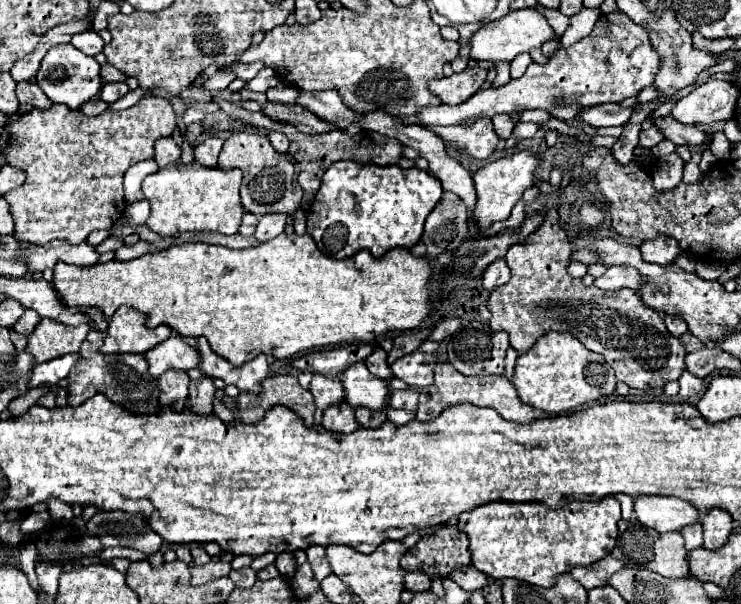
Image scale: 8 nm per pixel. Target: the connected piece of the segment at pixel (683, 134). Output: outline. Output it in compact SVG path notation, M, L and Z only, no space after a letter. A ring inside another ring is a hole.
M670 115L656 119L654 125L660 129L660 133L664 135L664 139L672 141L674 145L688 145L692 151L700 149L700 143L704 143L708 147L710 143L710 135L704 131L698 131L694 125L684 125L676 119L672 119Z

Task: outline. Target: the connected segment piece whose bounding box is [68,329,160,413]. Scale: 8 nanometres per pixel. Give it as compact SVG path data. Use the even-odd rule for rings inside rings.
M90 329L90 335L82 343L80 363L68 375L68 403L78 405L96 393L104 393L110 401L128 407L132 413L152 413L158 411L158 387L156 379L148 373L148 363L144 355L104 355L100 347L104 343L104 331Z

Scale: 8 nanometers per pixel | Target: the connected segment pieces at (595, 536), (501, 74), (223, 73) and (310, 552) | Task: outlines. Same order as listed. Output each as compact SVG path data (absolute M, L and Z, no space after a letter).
M604 497L600 501L570 501L564 507L548 509L544 503L530 501L530 503L510 503L510 501L492 501L480 505L468 513L462 513L458 519L458 527L470 539L470 553L472 565L494 579L514 577L526 581L530 585L550 587L554 575L568 573L576 565L592 565L606 557L618 537L618 523L620 521L620 503L614 497Z
M494 63L496 69L496 79L492 85L504 85L510 79L510 63Z
M226 65L218 69L218 71L216 71L216 75L214 75L214 77L210 77L210 79L204 83L204 87L206 87L208 91L220 91L227 88L235 79L233 77L233 73L228 71L228 67L230 67L230 65Z
M312 545L312 547L306 549L306 555L308 555L308 563L312 565L314 577L316 577L318 581L322 581L328 573L332 573L330 563L328 563L328 559L326 559L326 555L324 555L324 547Z

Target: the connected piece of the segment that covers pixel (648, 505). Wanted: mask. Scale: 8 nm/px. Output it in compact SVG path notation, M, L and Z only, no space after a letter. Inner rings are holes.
M664 495L634 497L634 513L642 525L652 527L658 533L680 531L684 525L694 523L700 517L690 503Z

